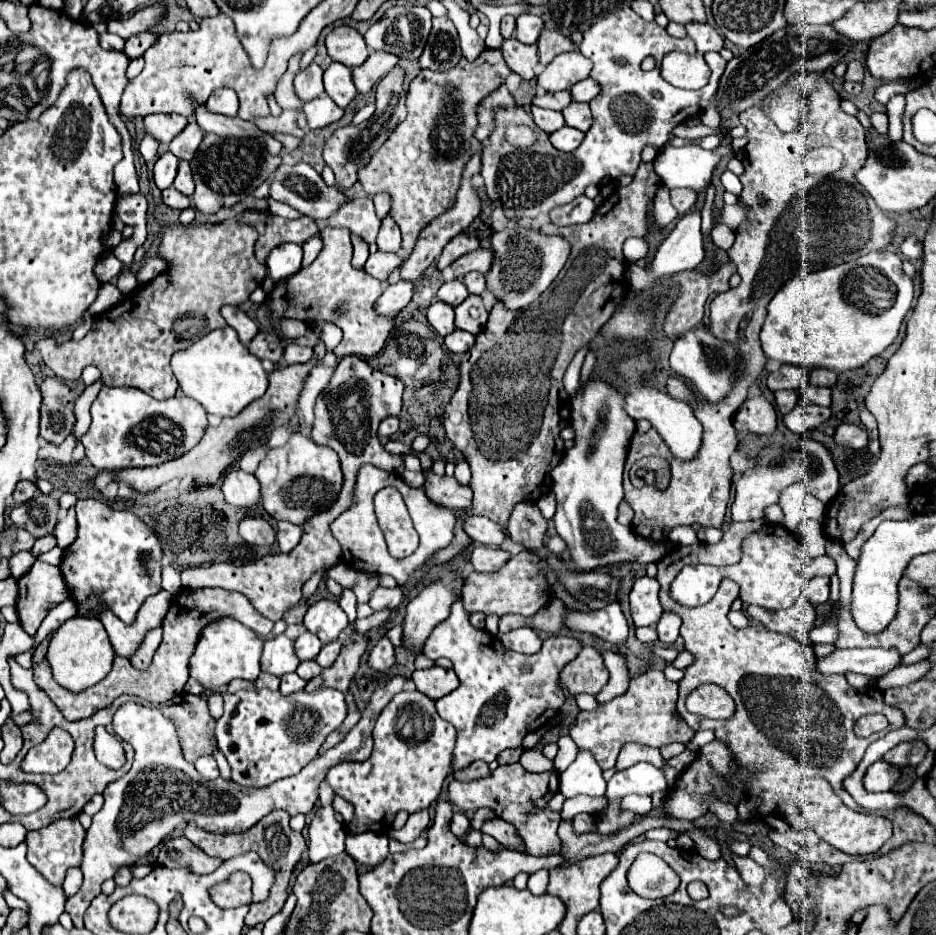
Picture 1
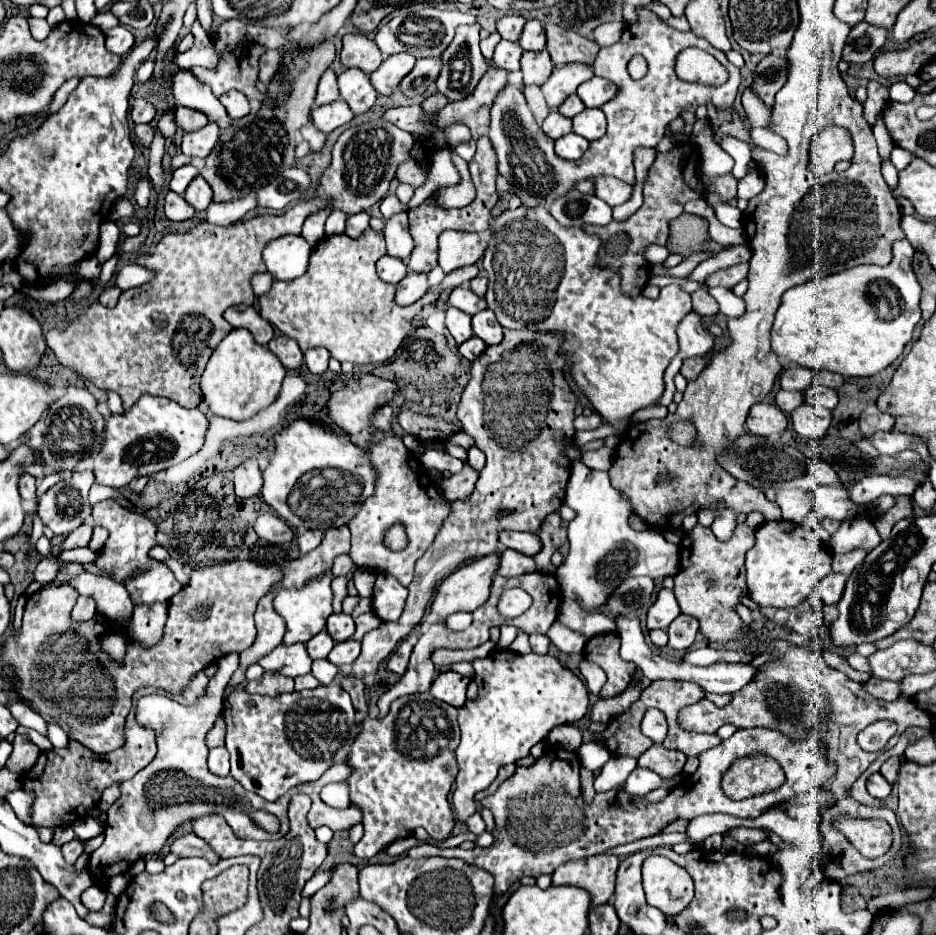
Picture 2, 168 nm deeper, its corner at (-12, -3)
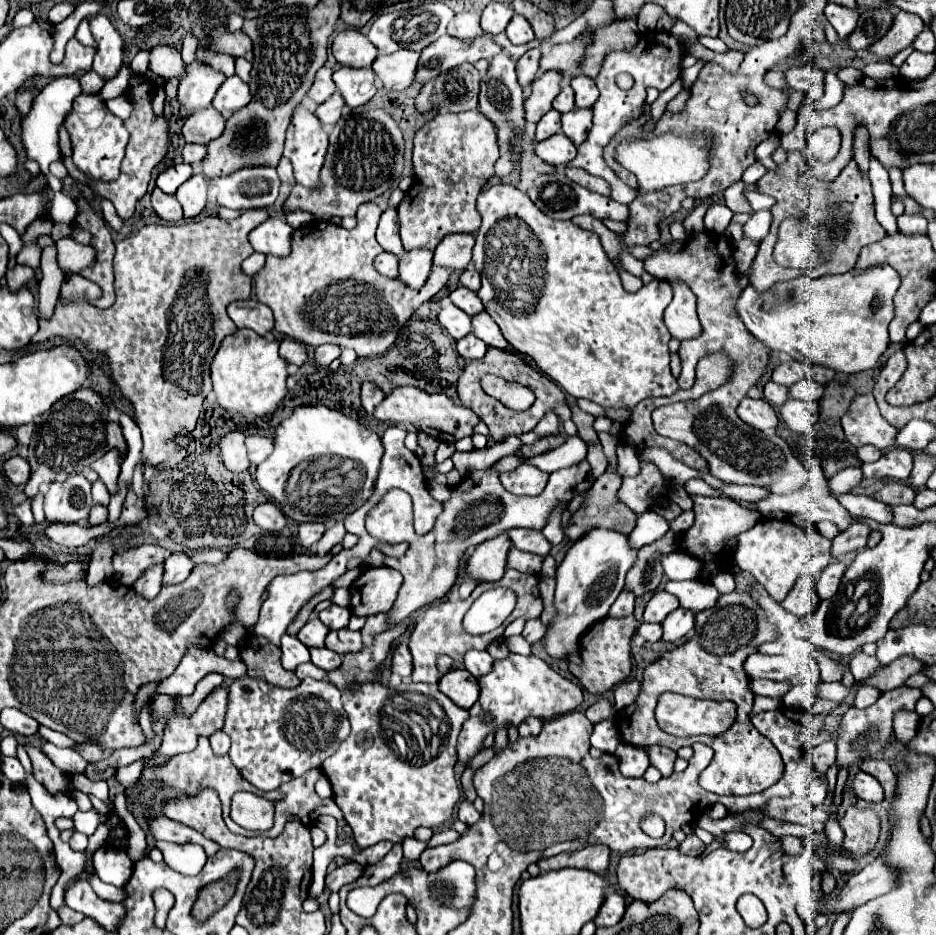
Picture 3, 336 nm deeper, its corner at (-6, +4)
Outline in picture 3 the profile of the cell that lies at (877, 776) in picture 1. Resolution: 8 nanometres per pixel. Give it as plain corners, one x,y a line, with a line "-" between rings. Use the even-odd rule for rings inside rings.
858,771
854,775
854,781
852,781
852,789
854,793
860,797
860,799
866,799
870,803
878,803
884,799
884,791
882,791
882,785
876,777
864,773
864,771

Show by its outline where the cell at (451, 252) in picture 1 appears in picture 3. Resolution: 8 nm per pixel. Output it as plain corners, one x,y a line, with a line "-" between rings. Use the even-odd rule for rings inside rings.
450,233
434,251
434,265
448,267
452,271
464,271
472,259
474,237
470,233

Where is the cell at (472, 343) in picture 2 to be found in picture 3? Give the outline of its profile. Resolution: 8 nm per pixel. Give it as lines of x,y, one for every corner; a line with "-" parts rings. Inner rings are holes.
468,333
466,337
462,337
462,339
456,341
456,349
458,349
458,353
460,353
464,359
470,361
470,359
480,359
480,357
484,357
488,345
486,345
484,341
480,341
478,337
474,337
472,333

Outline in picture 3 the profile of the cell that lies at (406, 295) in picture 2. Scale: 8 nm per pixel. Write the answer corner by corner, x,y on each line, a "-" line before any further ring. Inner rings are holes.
426,249
408,251
400,257
398,279
410,289
420,289
430,275
430,265
432,265
432,251

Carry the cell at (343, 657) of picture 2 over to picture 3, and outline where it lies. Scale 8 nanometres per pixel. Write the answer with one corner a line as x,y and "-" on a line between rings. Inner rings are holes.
338,629
338,631
330,631
326,637
326,647
344,655
344,653
352,653
362,649
362,639
360,639
360,631
350,631
350,629

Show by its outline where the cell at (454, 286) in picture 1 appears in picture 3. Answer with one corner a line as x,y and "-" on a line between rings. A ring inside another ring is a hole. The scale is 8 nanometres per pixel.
458,285
448,297
450,297
450,301
452,301
456,307
460,307
462,311
466,311
468,315
476,315
476,313
484,311
484,305
482,305
480,297
478,297
474,291
466,289
464,285

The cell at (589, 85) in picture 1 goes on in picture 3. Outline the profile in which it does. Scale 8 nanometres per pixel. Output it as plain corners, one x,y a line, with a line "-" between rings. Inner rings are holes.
576,75
572,77
572,89
576,93
576,105
578,107
592,107
598,99
598,87
594,79
586,75

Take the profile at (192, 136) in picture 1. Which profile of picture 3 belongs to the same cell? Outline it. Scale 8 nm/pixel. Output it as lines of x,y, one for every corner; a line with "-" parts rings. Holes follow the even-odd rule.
208,107
208,109
200,109
200,111
192,113
186,119
186,123
182,127
182,135
184,135
186,143
206,145
212,139
220,137
222,129
224,129
224,117
214,107

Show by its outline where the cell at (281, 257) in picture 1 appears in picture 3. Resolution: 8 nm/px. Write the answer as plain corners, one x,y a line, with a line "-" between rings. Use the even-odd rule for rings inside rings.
272,217
250,233
250,243
258,253
286,257
292,251
292,235
294,229
284,219

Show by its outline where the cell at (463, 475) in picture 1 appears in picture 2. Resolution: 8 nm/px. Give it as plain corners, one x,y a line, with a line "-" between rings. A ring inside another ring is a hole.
472,446
472,448
468,450
468,464
470,464
472,468
482,470
482,468
484,468
484,460
486,460
486,456
482,454
482,450
480,450
480,448

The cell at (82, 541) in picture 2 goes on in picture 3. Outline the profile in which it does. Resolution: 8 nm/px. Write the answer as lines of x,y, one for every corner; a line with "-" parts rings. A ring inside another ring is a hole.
94,505
90,509
90,515
88,515
88,525
100,525
104,523
108,517
108,509
106,507
100,507
100,505

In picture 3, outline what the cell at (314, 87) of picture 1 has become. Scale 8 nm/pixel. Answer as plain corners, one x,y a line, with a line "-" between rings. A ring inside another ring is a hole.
322,67
322,69
316,73
314,85
310,87
308,97
314,99
316,103
324,103
334,91
336,91
336,85
334,85
334,81
332,81
332,69

